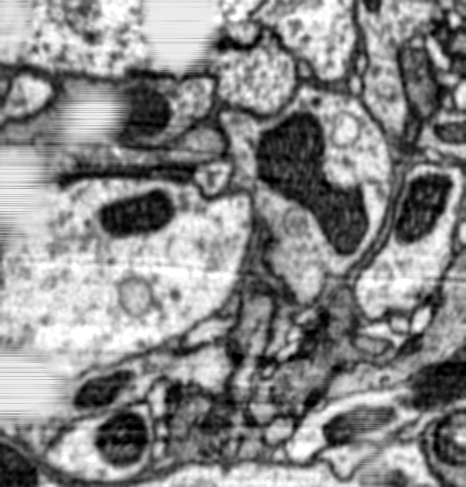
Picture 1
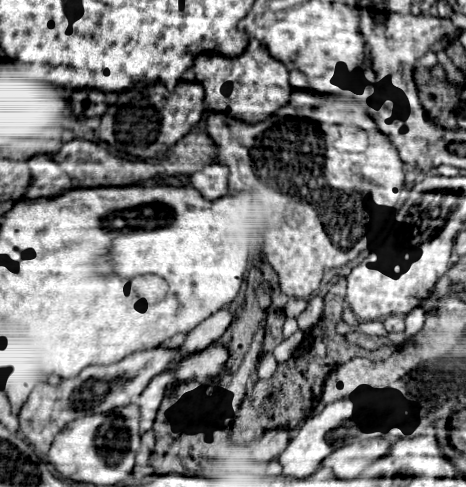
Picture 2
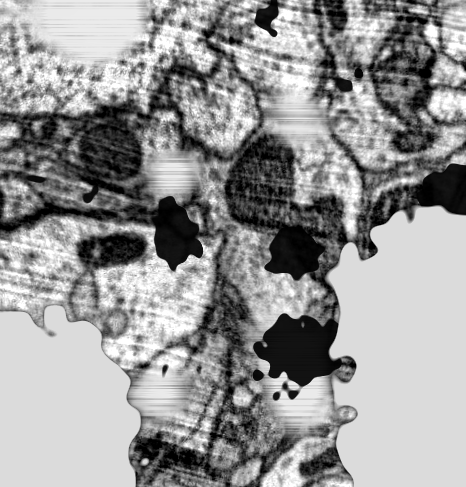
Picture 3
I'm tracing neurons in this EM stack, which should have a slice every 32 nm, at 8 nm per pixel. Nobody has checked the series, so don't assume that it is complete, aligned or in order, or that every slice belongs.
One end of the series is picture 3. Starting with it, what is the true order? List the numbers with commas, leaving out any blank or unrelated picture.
3, 2, 1

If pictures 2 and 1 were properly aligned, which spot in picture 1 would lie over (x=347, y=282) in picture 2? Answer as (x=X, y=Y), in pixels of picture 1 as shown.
(x=352, y=287)

